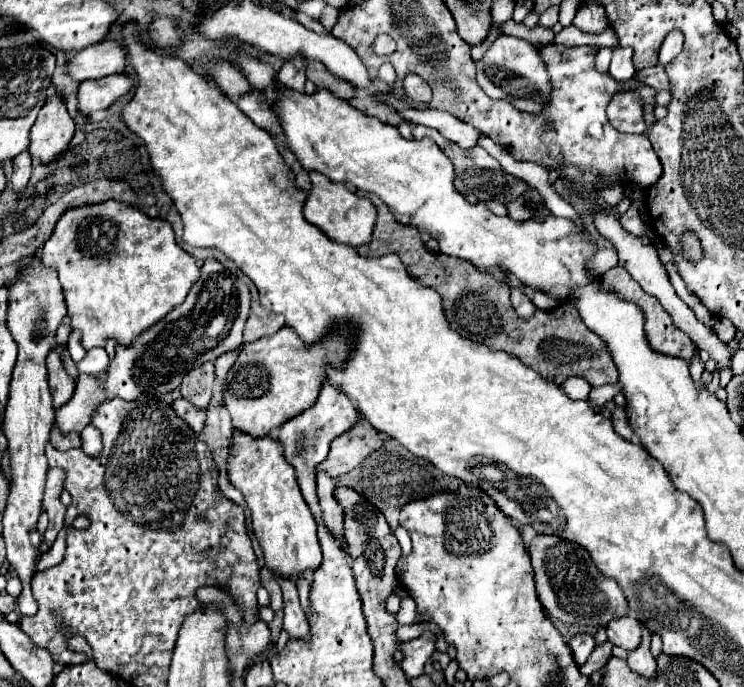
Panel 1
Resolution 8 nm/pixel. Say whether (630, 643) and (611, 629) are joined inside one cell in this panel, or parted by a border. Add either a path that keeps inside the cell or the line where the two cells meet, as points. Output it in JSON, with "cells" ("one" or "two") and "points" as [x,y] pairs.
{"cells":"one","points":[[622,634]]}

